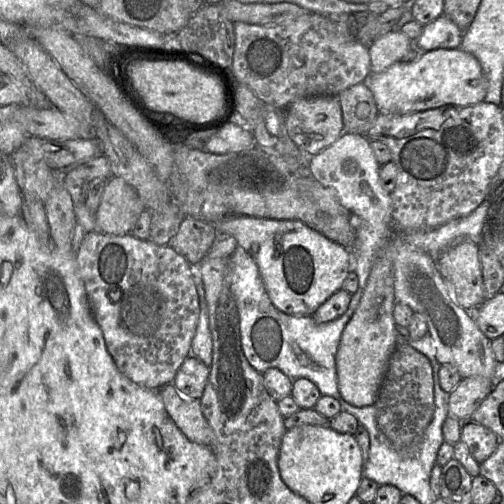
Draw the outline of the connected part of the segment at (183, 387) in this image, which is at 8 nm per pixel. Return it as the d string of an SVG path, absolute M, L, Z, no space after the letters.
M190 354L178 369L173 385L185 398L200 400L209 375L209 367Z

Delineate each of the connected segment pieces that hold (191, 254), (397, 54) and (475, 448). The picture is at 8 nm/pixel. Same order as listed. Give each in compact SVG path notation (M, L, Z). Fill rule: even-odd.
M185 217L169 245L191 264L198 265L211 248L217 232L214 224Z
M394 29L381 36L369 47L371 73L383 72L394 63L405 60L413 45L414 42L401 30Z
M467 421L462 424L459 442L463 443L475 461L481 464L496 450L499 438L490 429Z

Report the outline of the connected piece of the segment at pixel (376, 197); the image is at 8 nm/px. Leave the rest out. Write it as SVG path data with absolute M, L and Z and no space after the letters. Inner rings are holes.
M343 133L331 146L308 158L308 168L314 179L333 190L340 204L350 212L351 216L366 220L372 226L383 223L388 230L391 230L393 224L391 194L381 185L380 165L367 137Z

